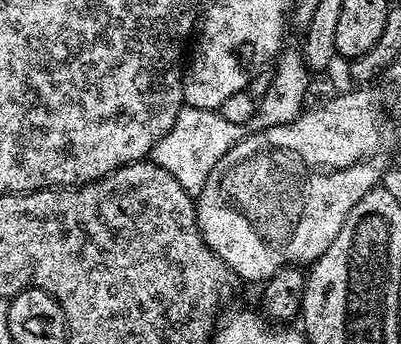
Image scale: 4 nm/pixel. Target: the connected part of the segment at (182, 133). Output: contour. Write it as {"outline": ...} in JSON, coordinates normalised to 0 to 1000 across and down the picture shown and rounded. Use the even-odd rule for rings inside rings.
{"outline":[[[713,142],[693,160],[681,201],[681,227],[643,288],[638,326],[626,349],[608,360],[576,360],[576,349],[556,349],[549,326],[499,320],[484,308],[454,305],[446,337],[436,337],[436,360],[426,360],[426,384],[406,395],[382,422],[377,465],[397,477],[397,488],[416,488],[469,564],[501,561],[516,512],[526,512],[526,488],[546,477],[546,465],[586,419],[596,419],[621,390],[656,381],[696,360],[723,358],[748,334],[761,308],[761,279],[771,250],[773,206],[753,154],[743,145]]]}

